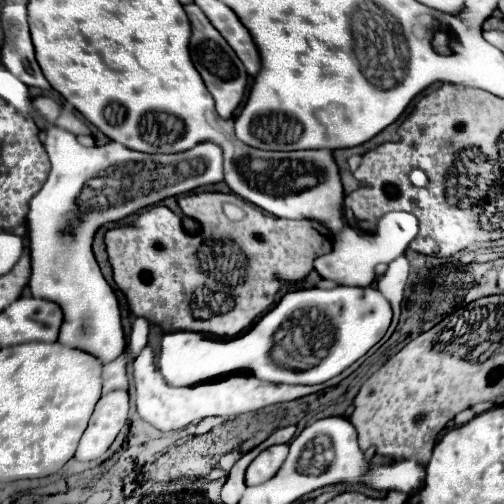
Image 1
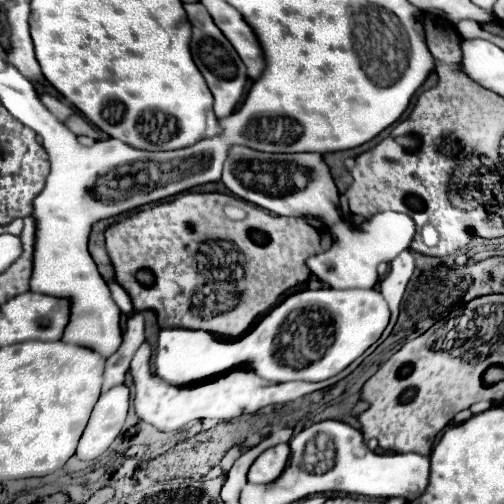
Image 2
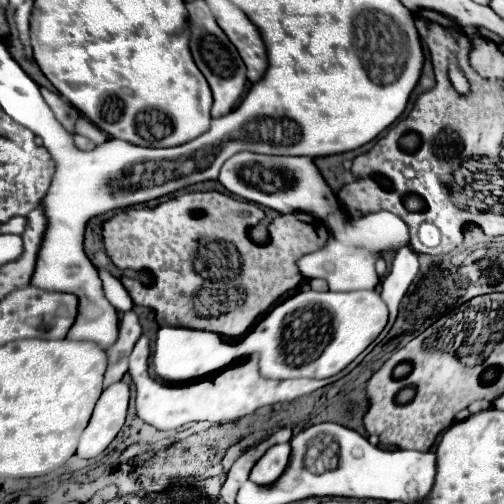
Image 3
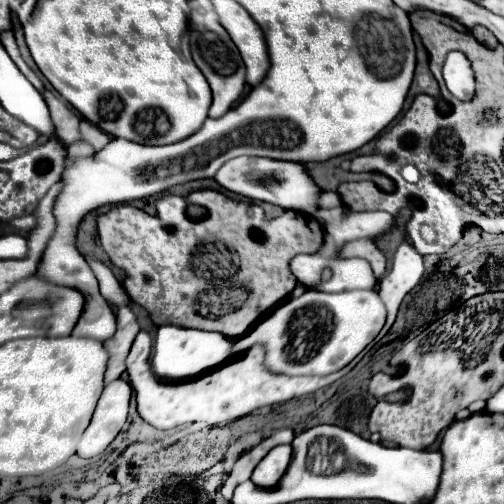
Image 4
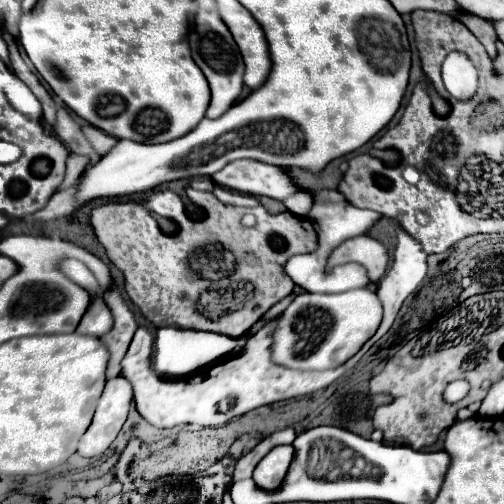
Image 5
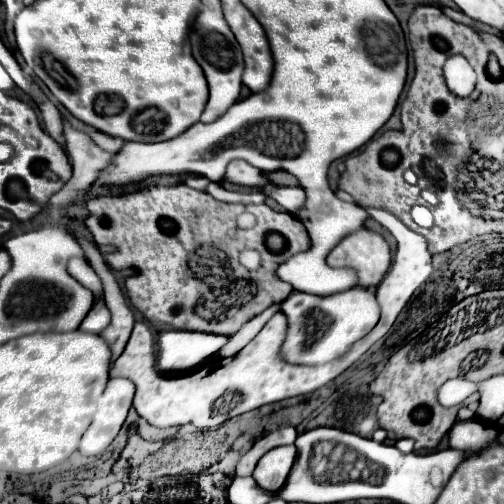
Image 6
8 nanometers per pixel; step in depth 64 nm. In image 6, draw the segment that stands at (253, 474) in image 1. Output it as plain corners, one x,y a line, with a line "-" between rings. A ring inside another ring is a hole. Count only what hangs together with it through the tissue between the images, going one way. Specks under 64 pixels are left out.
278,446
266,452
254,470
254,480
262,490
278,492
294,464
294,458
296,458
294,446

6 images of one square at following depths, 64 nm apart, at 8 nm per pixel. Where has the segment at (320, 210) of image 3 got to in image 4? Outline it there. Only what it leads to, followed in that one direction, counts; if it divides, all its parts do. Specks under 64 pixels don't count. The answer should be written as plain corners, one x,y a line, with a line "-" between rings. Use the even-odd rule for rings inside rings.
260,156
232,158
224,168
218,170
218,184
238,196
258,202
270,202
284,210
298,210
306,214
318,212
318,196
322,192
308,174
308,170
304,168
304,164
260,158

